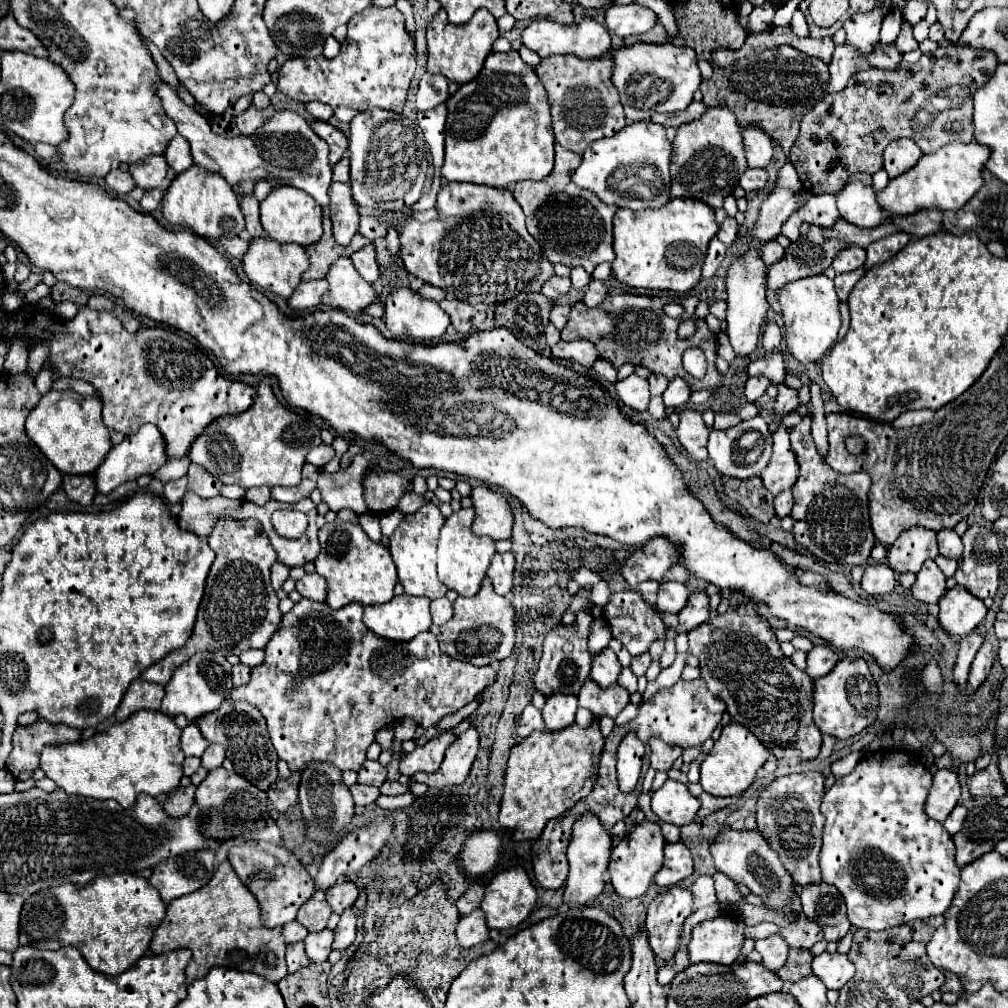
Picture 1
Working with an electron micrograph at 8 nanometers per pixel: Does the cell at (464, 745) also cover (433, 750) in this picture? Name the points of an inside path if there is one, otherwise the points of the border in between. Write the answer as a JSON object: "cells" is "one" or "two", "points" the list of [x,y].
{"cells":"two","points":[[412,777],[420,772],[435,773],[443,763],[447,748],[456,740],[456,736]]}

